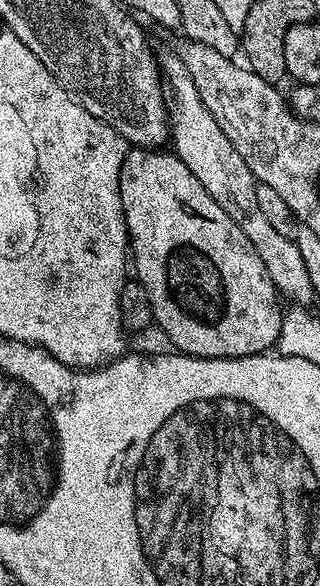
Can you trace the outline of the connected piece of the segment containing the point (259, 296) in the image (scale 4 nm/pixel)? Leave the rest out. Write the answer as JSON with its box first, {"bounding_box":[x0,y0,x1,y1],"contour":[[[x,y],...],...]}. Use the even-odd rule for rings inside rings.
{"bounding_box":[119,148,284,358],"contour":[[[131,148],[127,151],[127,159],[123,162],[121,176],[119,177],[119,195],[123,205],[123,215],[127,221],[127,237],[129,239],[129,254],[133,259],[134,277],[145,288],[151,305],[151,317],[154,325],[163,329],[163,334],[172,342],[174,349],[181,354],[189,354],[192,358],[244,358],[254,354],[266,354],[278,343],[281,324],[283,323],[284,307],[279,306],[281,295],[276,290],[273,280],[269,280],[269,272],[265,272],[265,264],[261,264],[261,256],[257,256],[257,248],[245,240],[245,232],[229,220],[225,208],[205,192],[205,184],[185,168],[185,164],[174,153],[166,149]]]}

